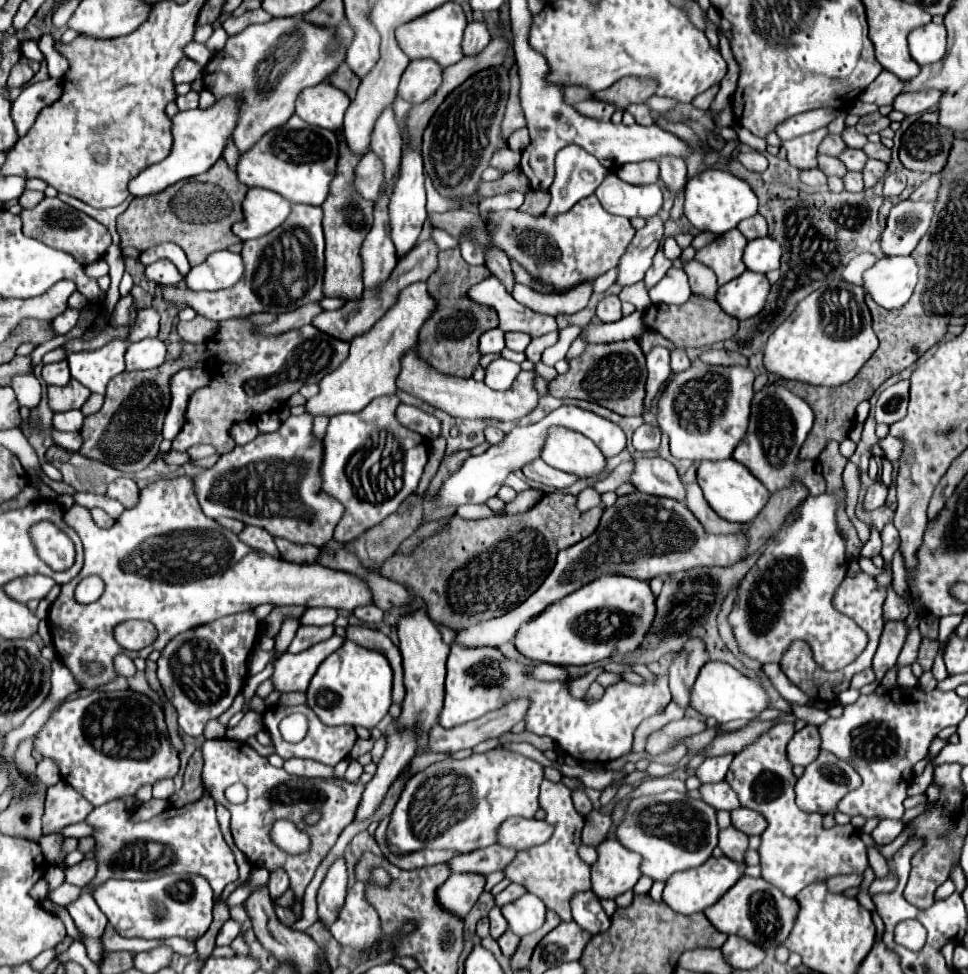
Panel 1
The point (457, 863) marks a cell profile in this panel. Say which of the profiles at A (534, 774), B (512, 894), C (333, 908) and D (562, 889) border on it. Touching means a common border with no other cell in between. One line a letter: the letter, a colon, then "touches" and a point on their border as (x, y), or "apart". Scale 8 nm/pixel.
A: touches (475, 850)
B: apart
C: apart
D: touches (511, 861)

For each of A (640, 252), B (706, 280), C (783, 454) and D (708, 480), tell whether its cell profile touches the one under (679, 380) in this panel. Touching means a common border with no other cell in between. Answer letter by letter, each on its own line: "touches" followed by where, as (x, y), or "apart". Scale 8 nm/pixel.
A: apart
B: apart
C: touches (747, 425)
D: touches (714, 460)

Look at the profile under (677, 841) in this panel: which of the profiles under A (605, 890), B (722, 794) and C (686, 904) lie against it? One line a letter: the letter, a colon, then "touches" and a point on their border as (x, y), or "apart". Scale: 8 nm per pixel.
A: touches (632, 850)
B: touches (709, 804)
C: touches (690, 868)

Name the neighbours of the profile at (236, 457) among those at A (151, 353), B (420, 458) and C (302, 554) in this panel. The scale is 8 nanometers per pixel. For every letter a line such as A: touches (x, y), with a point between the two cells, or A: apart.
A: apart
B: touches (327, 493)
C: touches (297, 542)

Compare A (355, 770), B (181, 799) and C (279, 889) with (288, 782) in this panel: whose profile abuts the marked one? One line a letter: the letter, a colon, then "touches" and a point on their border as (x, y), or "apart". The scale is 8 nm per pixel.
A: touches (348, 781)
B: touches (202, 769)
C: touches (284, 873)

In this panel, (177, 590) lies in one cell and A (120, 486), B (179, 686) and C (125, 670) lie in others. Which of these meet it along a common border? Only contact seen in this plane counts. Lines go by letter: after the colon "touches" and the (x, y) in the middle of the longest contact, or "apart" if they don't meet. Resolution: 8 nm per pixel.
A: touches (136, 499)
B: touches (204, 624)
C: touches (115, 657)

